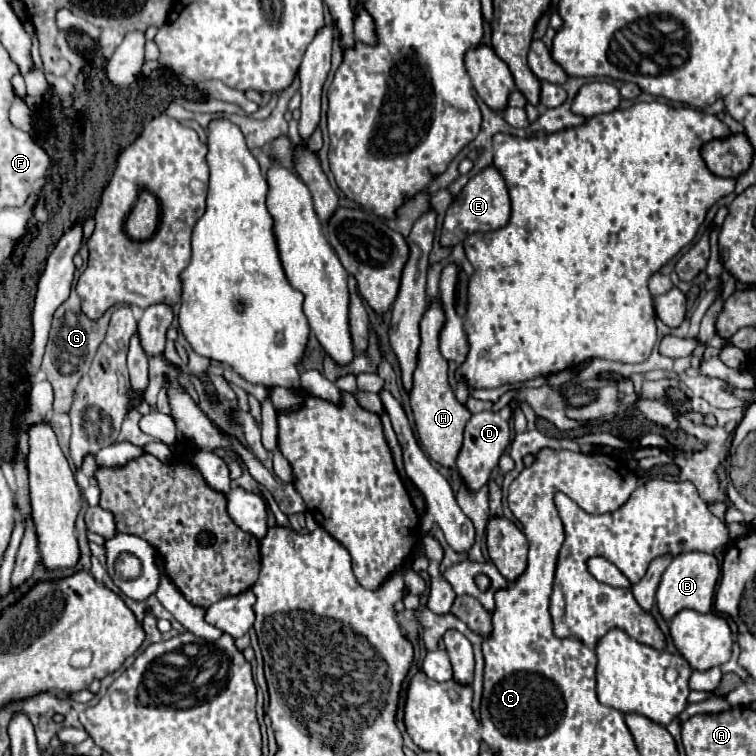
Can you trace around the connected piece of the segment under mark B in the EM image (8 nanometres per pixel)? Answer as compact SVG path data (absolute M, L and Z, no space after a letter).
M688 551L674 557L668 569L662 573L662 581L656 591L656 603L662 617L670 621L682 609L694 609L700 613L712 611L718 579L720 579L720 565L718 565L716 555L702 553L702 551Z

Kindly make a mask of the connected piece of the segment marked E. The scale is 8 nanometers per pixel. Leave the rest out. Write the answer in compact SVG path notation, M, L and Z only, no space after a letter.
M486 167L484 171L480 171L478 175L474 175L468 181L468 185L462 189L462 193L448 207L440 245L454 247L454 245L462 243L470 233L496 231L496 229L504 227L504 223L508 223L508 219L510 219L510 197L508 197L506 183L496 167Z

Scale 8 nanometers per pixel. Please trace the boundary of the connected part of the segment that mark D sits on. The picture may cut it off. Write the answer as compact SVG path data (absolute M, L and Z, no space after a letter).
M506 405L500 411L482 411L478 415L472 415L472 419L468 421L466 431L464 431L464 445L458 455L456 467L472 491L478 491L482 485L486 485L492 469L498 465L498 459L504 455L506 447L510 445L510 417L512 417L512 413L514 413L512 407Z

